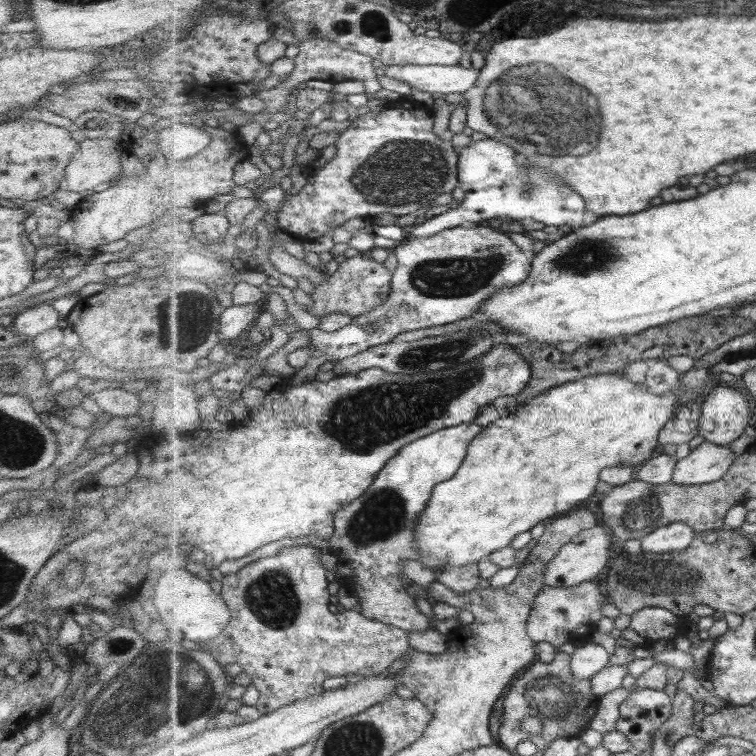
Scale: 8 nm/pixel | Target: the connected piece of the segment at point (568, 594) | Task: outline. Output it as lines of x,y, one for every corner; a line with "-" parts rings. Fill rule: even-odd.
593,581
583,582
578,586
547,587
538,595
530,622
530,636
539,642
551,642
560,647
574,644
582,639
589,640
598,630
598,622
604,618
604,606
610,601
609,595
604,596
602,588

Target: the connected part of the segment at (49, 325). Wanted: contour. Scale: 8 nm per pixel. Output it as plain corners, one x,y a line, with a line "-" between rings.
49,302
38,303
21,313
16,313
11,328
15,333
22,334
28,340
33,340
42,332
51,330
58,326
58,311

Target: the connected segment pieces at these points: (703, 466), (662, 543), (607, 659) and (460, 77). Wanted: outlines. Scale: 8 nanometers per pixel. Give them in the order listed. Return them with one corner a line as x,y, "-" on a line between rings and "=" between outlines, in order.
704,441
684,459
679,460
674,482
683,485
705,485
721,481
739,456
730,445
720,446
712,441
=
673,522
655,530
642,539
644,550
655,553
678,552
689,549
700,536
697,530
685,522
=
589,641
583,647
577,648
573,655
574,676
581,680
596,678
602,670
610,667
612,655
602,644
=
400,65
387,67
386,74
411,84
416,90
445,96
447,94
456,94
456,92
466,94
476,84
476,82
479,82
481,71
474,68
464,68
464,66
461,65

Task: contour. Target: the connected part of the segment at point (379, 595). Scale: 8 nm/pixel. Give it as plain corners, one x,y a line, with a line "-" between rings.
466,423
418,439
391,458
366,494
345,505
336,515
336,532
331,550
354,569
353,579
359,595
357,609
372,620
394,625
410,632
436,628
436,621
419,607
417,599
402,584
402,560
420,561
417,549
417,520
424,514
434,489
456,477
469,457
471,444
485,427

